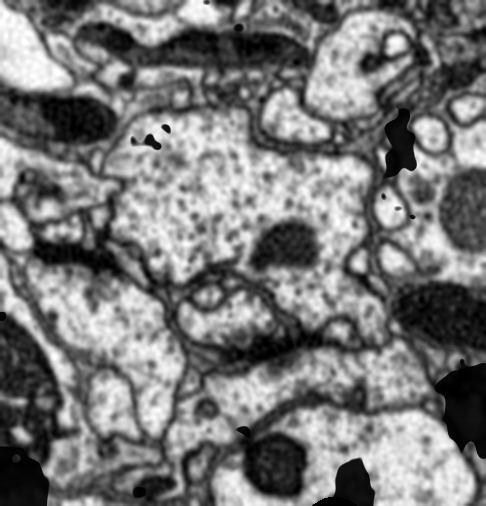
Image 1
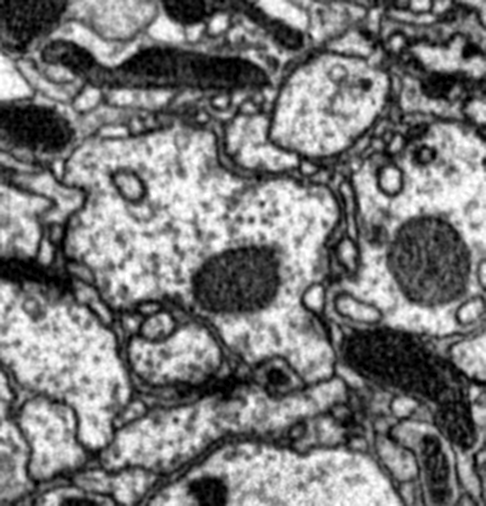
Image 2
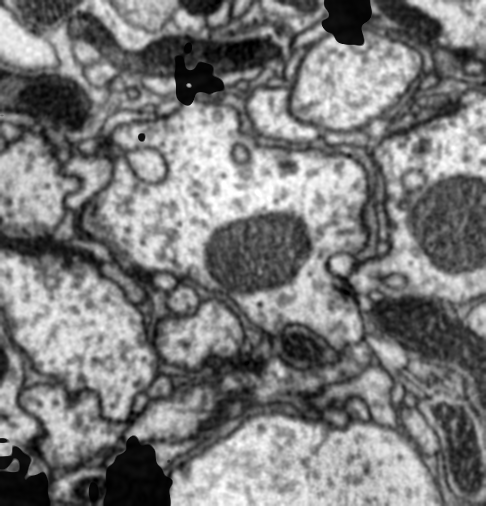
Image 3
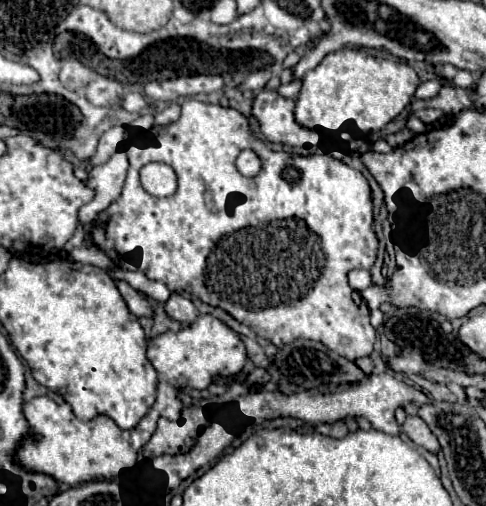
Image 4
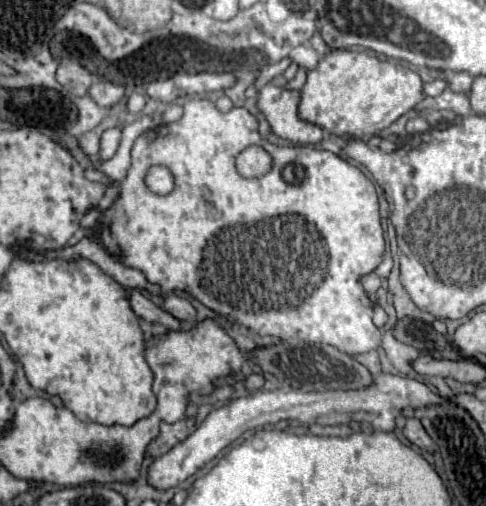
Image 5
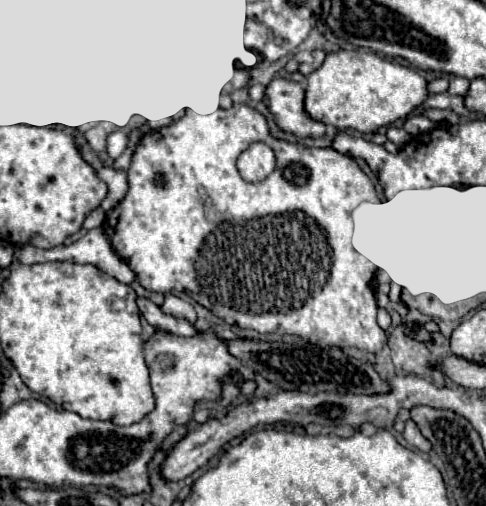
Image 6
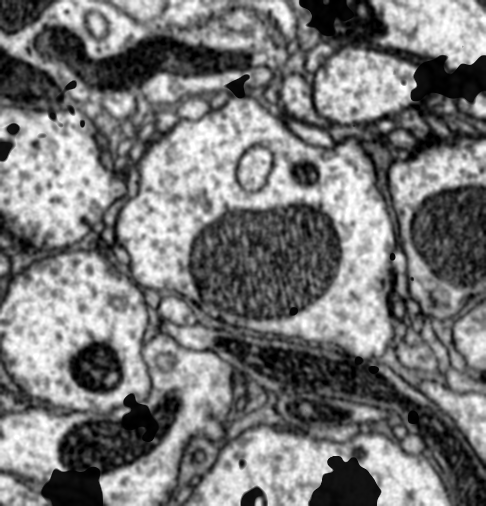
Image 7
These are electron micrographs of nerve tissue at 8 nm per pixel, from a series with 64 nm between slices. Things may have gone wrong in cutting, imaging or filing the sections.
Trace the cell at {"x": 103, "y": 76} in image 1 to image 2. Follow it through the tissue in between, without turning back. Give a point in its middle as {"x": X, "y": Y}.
{"x": 90, "y": 97}

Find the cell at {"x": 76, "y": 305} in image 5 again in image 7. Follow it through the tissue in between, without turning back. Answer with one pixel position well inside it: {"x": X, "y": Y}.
{"x": 71, "y": 332}

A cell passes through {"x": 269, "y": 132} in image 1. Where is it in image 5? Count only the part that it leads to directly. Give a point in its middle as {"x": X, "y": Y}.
{"x": 280, "y": 107}

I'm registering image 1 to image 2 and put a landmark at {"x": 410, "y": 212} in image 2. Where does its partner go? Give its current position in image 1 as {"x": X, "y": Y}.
{"x": 458, "y": 165}

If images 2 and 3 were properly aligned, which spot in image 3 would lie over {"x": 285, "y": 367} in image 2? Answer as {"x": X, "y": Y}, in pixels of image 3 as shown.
{"x": 308, "y": 336}

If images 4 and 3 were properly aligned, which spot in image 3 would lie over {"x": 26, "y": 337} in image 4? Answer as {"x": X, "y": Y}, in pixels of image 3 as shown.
{"x": 20, "y": 328}

